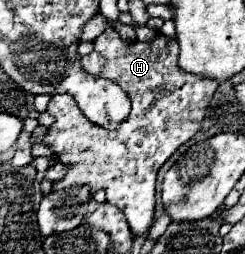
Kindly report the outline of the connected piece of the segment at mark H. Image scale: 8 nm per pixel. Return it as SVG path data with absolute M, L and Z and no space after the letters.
M109 28L95 40L95 50L89 56L81 58L83 68L99 78L107 78L117 82L129 96L133 108L129 118L117 128L117 130L105 130L101 126L91 124L79 110L75 98L69 94L57 94L51 98L47 112L55 116L55 124L49 128L45 136L45 144L51 146L55 152L55 158L69 168L69 174L53 184L53 190L69 188L69 186L91 186L91 192L97 190L107 192L107 202L117 206L125 212L127 222L131 226L133 238L147 236L149 228L153 224L155 214L155 178L159 168L167 162L167 158L187 140L195 136L195 132L201 128L201 122L205 118L207 104L217 90L219 82L211 82L209 78L199 78L197 74L187 74L185 70L179 70L177 64L179 58L179 44L175 38L159 34L153 42L125 42L119 38L117 30Z

